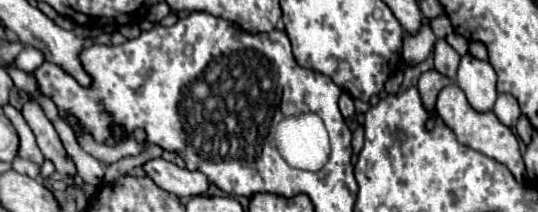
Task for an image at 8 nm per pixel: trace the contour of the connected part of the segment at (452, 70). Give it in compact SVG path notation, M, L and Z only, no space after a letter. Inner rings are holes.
M438 40L436 42L436 48L434 48L434 68L450 78L452 82L456 80L456 72L458 72L458 62L460 62L460 56L456 54L456 50L446 42L446 40Z

